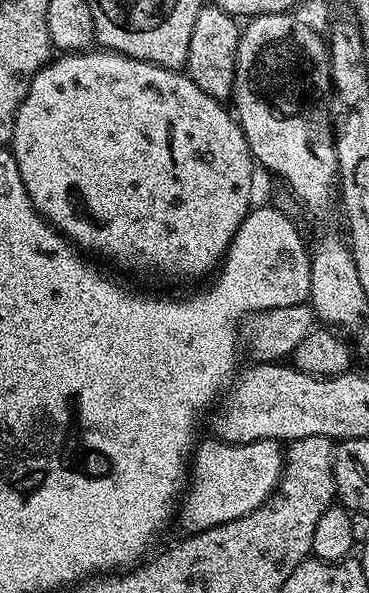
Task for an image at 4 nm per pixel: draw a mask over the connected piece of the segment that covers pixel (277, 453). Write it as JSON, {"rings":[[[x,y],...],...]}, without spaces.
{"rings":[[[204,439],[194,449],[194,459],[190,464],[190,479],[186,491],[178,504],[178,520],[185,533],[201,532],[226,522],[234,522],[238,518],[246,518],[258,506],[262,506],[270,498],[272,491],[278,486],[280,476],[284,473],[284,448],[278,440],[255,440],[245,444],[225,444],[219,439]]]}

